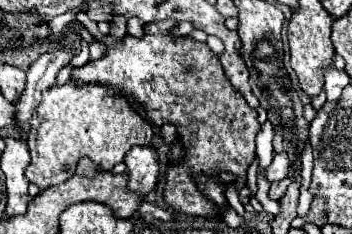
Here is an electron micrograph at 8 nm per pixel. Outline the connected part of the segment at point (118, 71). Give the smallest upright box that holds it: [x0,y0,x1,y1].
[72,20,260,216]

